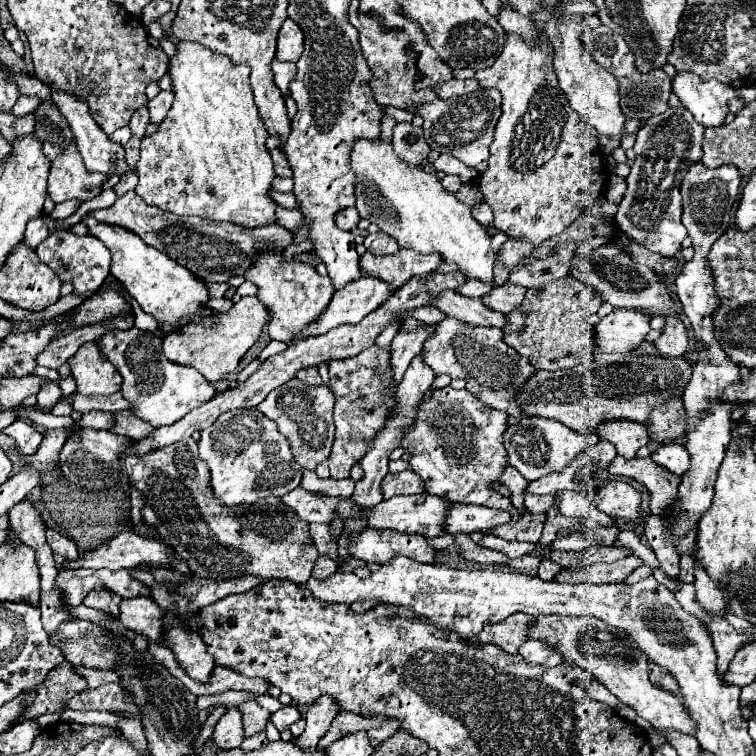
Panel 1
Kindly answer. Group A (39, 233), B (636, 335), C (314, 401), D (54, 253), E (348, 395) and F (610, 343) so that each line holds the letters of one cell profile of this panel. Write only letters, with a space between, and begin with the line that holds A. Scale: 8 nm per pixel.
A
B F
C
D
E

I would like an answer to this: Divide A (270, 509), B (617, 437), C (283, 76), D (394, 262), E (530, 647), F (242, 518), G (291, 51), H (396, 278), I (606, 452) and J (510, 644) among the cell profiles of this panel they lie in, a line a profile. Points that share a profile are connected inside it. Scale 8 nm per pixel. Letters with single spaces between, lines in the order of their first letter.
A F
B
C
D H
E
G
I
J

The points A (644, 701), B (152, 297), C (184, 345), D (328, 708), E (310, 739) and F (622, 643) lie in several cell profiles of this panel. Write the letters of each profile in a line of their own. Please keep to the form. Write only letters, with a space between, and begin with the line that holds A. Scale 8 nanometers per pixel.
A F
B
C
D E

